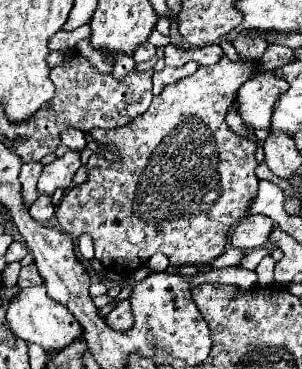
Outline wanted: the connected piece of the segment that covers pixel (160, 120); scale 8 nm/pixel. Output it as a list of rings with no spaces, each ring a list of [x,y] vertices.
[[[226,55],[220,57],[220,61],[216,65],[210,65],[210,67],[204,67],[200,65],[198,71],[190,77],[184,77],[180,79],[178,83],[170,85],[164,89],[164,93],[160,93],[158,97],[152,99],[152,105],[148,107],[148,111],[140,117],[136,117],[134,121],[130,121],[128,125],[124,127],[118,127],[118,129],[110,129],[110,131],[103,131],[100,128],[92,129],[89,133],[92,135],[92,139],[100,141],[100,143],[114,143],[116,149],[114,153],[118,153],[122,157],[120,163],[110,163],[106,159],[100,159],[96,155],[92,155],[90,163],[86,163],[88,167],[88,181],[82,183],[82,185],[74,185],[60,201],[58,205],[58,211],[56,211],[56,219],[58,219],[58,225],[60,229],[66,233],[66,235],[72,235],[72,237],[80,237],[82,233],[88,233],[92,239],[94,239],[94,251],[96,251],[96,259],[104,265],[106,271],[112,271],[112,273],[132,273],[136,271],[138,267],[144,267],[148,263],[148,259],[160,251],[164,253],[168,259],[170,259],[170,265],[178,267],[178,265],[206,265],[210,263],[212,259],[220,257],[224,253],[224,247],[228,243],[228,233],[232,229],[234,223],[238,223],[246,213],[248,213],[248,205],[252,203],[252,197],[256,195],[256,189],[258,189],[258,177],[254,175],[254,169],[258,165],[254,153],[256,153],[256,137],[254,137],[254,131],[252,127],[248,127],[248,135],[240,135],[240,133],[234,133],[228,123],[226,123],[226,113],[236,105],[238,101],[238,89],[242,83],[246,83],[252,75],[256,73],[256,67],[252,61],[248,59],[242,59],[240,61],[230,61]]]

